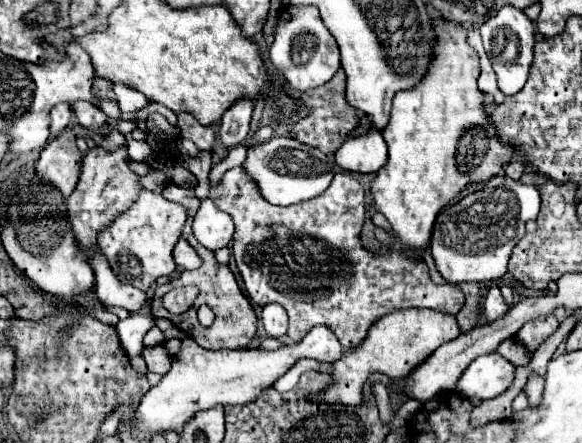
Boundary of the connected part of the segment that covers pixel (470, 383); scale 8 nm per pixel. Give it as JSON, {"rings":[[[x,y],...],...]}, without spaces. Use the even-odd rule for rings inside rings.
{"rings":[[[498,353],[474,359],[460,377],[456,391],[462,397],[494,399],[502,395],[514,381],[516,367]]]}

